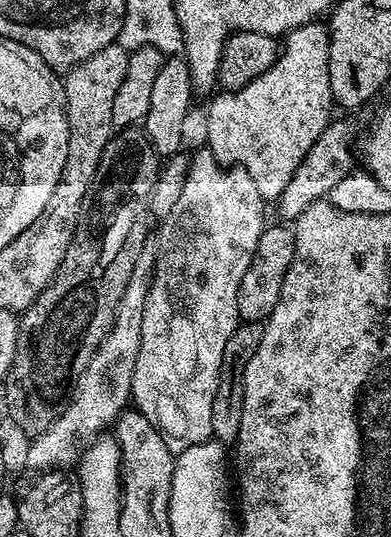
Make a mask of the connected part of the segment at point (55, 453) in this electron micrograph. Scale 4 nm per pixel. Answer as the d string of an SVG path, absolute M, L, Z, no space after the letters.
M150 244L135 256L134 263L129 263L128 284L124 288L124 296L120 296L120 304L116 308L110 331L96 348L88 368L84 368L82 375L74 381L68 405L44 433L31 441L34 443L26 450L26 462L34 472L65 471L67 468L77 467L87 445L105 431L102 430L105 426L106 429L113 427L119 414L127 409L132 398L130 389L136 368L136 356L140 352L144 304L148 304L148 292L154 283L158 251L157 245Z

